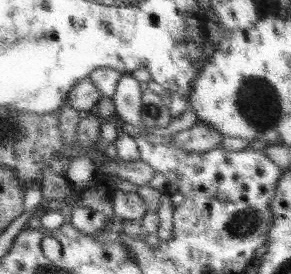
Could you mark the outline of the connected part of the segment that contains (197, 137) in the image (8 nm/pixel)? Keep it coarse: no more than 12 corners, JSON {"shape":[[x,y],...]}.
{"shape":[[196,123],[169,144],[188,153],[219,147],[216,128]]}

